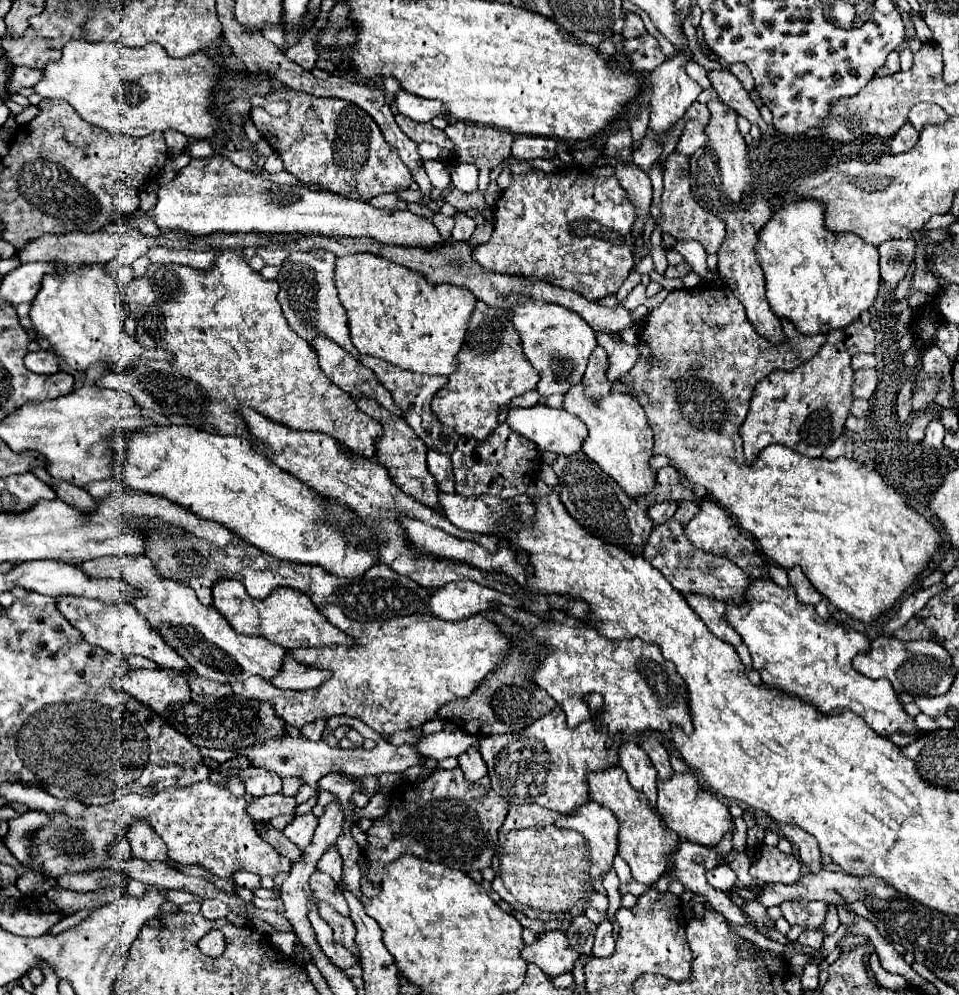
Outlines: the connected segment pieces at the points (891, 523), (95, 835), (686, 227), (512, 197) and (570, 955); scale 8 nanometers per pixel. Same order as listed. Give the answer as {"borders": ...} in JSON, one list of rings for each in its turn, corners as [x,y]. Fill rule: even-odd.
{"borders":[[[[707,283],[707,285],[709,285],[715,293],[701,293],[703,287],[673,291],[673,293],[667,295],[667,299],[665,299],[657,309],[653,309],[653,311],[645,317],[645,321],[643,321],[643,325],[641,325],[641,329],[639,329],[639,341],[637,341],[637,349],[639,349],[639,353],[641,353],[641,355],[639,355],[639,361],[637,361],[637,365],[635,365],[627,375],[623,375],[623,377],[619,379],[623,385],[627,385],[627,387],[633,389],[633,395],[637,397],[639,405],[641,405],[641,407],[645,409],[645,413],[647,413],[649,425],[651,425],[651,429],[653,429],[653,441],[655,441],[653,453],[655,453],[655,455],[667,455],[667,457],[671,459],[671,465],[673,465],[679,473],[683,473],[683,477],[685,477],[689,483],[693,483],[693,485],[703,485],[703,487],[709,491],[709,497],[711,497],[715,503],[719,503],[727,513],[731,513],[731,517],[735,517],[735,521],[741,525],[741,529],[747,531],[749,535],[753,535],[753,537],[759,541],[761,551],[763,551],[767,557],[771,557],[777,565],[781,565],[783,569],[801,567],[803,573],[807,575],[807,579],[813,583],[813,587],[815,587],[819,593],[823,593],[837,609],[849,613],[851,617],[863,621],[865,625],[871,625],[883,611],[887,611],[887,609],[893,607],[893,603],[901,597],[903,589],[907,589],[907,587],[913,583],[913,579],[925,569],[929,557],[931,557],[931,555],[935,553],[935,549],[939,547],[941,537],[939,537],[937,529],[935,529],[923,515],[919,515],[919,513],[915,513],[913,509],[907,507],[907,503],[901,499],[901,495],[899,495],[893,487],[889,487],[889,485],[883,481],[883,477],[881,477],[875,469],[869,469],[869,467],[865,467],[863,463],[857,463],[857,461],[853,461],[853,459],[847,459],[847,457],[841,457],[841,459],[835,459],[835,461],[827,461],[827,459],[823,459],[823,457],[819,457],[819,459],[809,459],[809,457],[805,457],[805,455],[801,455],[801,453],[797,453],[785,446],[774,444],[762,450],[755,463],[747,465],[747,463],[743,461],[739,427],[741,427],[741,423],[743,423],[745,417],[747,417],[749,401],[751,401],[751,395],[753,395],[755,385],[757,385],[761,379],[765,379],[771,371],[777,371],[777,369],[791,371],[791,369],[795,369],[797,365],[801,365],[803,361],[811,359],[813,353],[817,353],[817,351],[821,349],[821,345],[825,343],[825,335],[813,335],[813,337],[803,335],[803,333],[799,333],[799,331],[795,329],[795,325],[793,325],[791,321],[781,319],[785,339],[783,339],[781,343],[771,343],[769,339],[761,337],[761,335],[755,331],[755,327],[753,327],[751,321],[747,321],[745,307],[741,305],[741,301],[739,301],[735,289],[727,287],[725,283],[721,283],[721,285],[717,285],[717,283]],[[709,433],[717,433],[715,437],[721,439],[721,445],[715,445],[715,443],[709,439]]],[[[199,781],[199,783],[193,783],[189,787],[165,789],[165,791],[157,793],[153,797],[143,797],[143,795],[137,795],[137,793],[125,795],[121,799],[115,799],[109,805],[89,807],[85,819],[69,819],[65,815],[51,815],[51,819],[53,819],[51,827],[39,829],[37,835],[33,837],[35,839],[33,853],[37,855],[39,869],[47,877],[57,877],[57,875],[63,875],[63,873],[73,873],[73,871],[105,869],[105,861],[109,857],[111,841],[115,837],[127,833],[127,827],[137,817],[147,819],[151,823],[155,833],[167,845],[169,859],[173,859],[177,863],[203,865],[203,867],[207,867],[209,871],[213,871],[215,875],[221,875],[221,877],[231,877],[231,873],[237,871],[237,869],[245,869],[245,871],[251,871],[251,873],[257,873],[257,875],[269,875],[269,877],[275,877],[277,873],[291,869],[291,861],[287,857],[279,855],[267,841],[263,841],[257,835],[255,823],[247,813],[245,797],[237,797],[227,787],[221,787],[221,783],[211,783],[211,781]]],[[[673,151],[667,155],[663,163],[663,195],[661,195],[661,217],[659,217],[659,227],[663,233],[669,233],[677,241],[689,241],[695,239],[699,241],[707,253],[717,253],[723,237],[725,237],[725,223],[707,213],[697,201],[691,197],[691,185],[689,185],[689,157]]],[[[579,166],[570,170],[545,175],[543,171],[533,171],[527,175],[517,175],[509,189],[501,193],[495,203],[495,225],[489,243],[473,247],[473,259],[495,273],[535,277],[549,281],[563,289],[573,289],[593,301],[599,301],[611,293],[617,293],[619,285],[629,277],[633,269],[633,221],[637,213],[629,201],[625,189],[615,177],[589,177]]],[[[553,929],[539,933],[535,943],[525,945],[521,957],[527,963],[535,963],[537,967],[541,967],[547,975],[555,977],[559,973],[571,971],[579,953],[569,945],[565,931]]]]}

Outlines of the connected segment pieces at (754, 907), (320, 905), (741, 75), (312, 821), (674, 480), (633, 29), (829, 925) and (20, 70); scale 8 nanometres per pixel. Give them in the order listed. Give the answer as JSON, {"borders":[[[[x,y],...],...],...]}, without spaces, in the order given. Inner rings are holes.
{"borders":[[[[749,901],[749,903],[743,907],[743,911],[759,925],[759,929],[763,929],[763,927],[767,927],[767,925],[773,925],[773,921],[767,917],[765,907],[763,907],[761,903],[757,903],[757,901]]],[[[317,901],[317,909],[321,913],[321,919],[327,921],[327,925],[333,929],[335,933],[335,941],[345,945],[349,951],[353,951],[355,955],[359,955],[357,945],[355,945],[355,925],[351,919],[339,915],[329,903],[325,901]]],[[[735,63],[735,65],[731,65],[729,71],[731,71],[731,73],[743,83],[743,87],[745,87],[749,93],[755,89],[755,85],[753,85],[753,77],[751,77],[751,71],[749,71],[743,63]]],[[[305,813],[305,815],[297,815],[285,829],[283,835],[293,841],[299,849],[305,849],[311,845],[313,833],[317,829],[317,817],[313,813]]],[[[667,465],[667,467],[659,469],[657,483],[661,483],[661,485],[677,485],[677,483],[681,483],[681,475],[671,465]]],[[[627,13],[627,23],[623,27],[623,37],[633,39],[633,37],[641,37],[641,35],[645,35],[645,25],[643,25],[641,17],[637,13]]],[[[829,905],[827,917],[825,917],[825,935],[837,931],[839,927],[839,913],[837,913],[837,905]]],[[[13,67],[7,83],[9,93],[19,93],[25,87],[33,87],[41,79],[41,71],[29,67]]]]}

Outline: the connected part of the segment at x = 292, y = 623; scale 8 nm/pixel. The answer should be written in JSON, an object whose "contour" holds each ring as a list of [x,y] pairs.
{"contour":[[[221,579],[213,585],[213,607],[229,621],[235,631],[245,635],[263,635],[283,649],[353,643],[353,639],[349,639],[343,631],[319,615],[319,609],[309,601],[309,597],[305,597],[305,593],[297,593],[295,589],[273,589],[265,601],[253,601],[253,597],[249,597],[239,581]]]}

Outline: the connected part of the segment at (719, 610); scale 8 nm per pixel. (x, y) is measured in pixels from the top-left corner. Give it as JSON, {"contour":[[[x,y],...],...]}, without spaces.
{"contour":[[[693,593],[693,597],[685,597],[685,599],[687,599],[689,607],[703,619],[703,623],[709,627],[709,631],[715,637],[719,637],[735,647],[743,643],[741,635],[733,627],[729,627],[725,621],[725,603],[723,601],[713,601],[711,597],[697,597],[697,593]]]}

